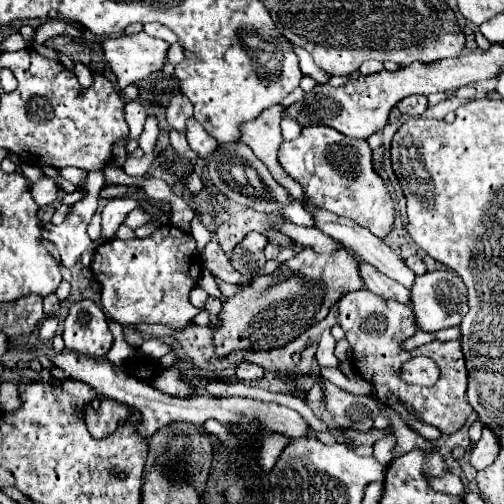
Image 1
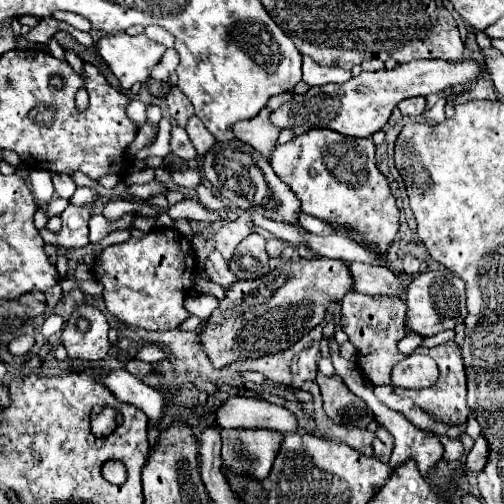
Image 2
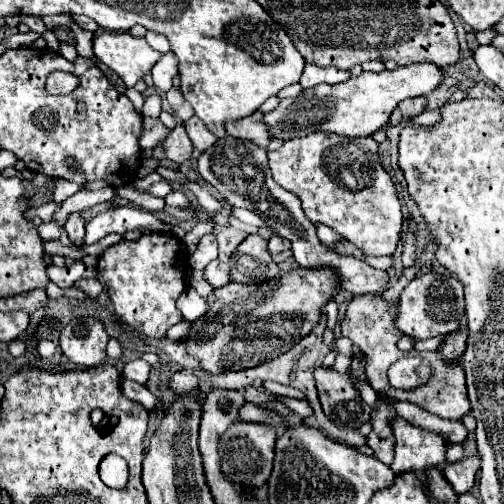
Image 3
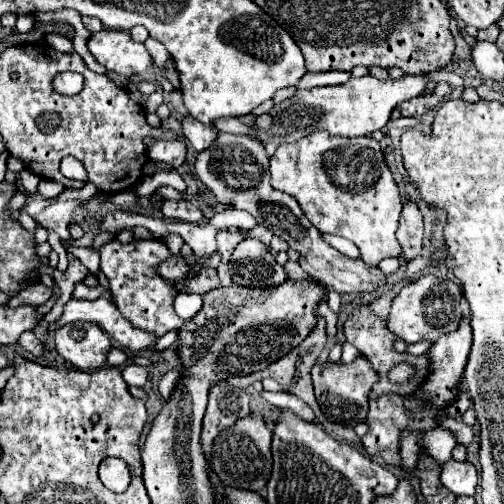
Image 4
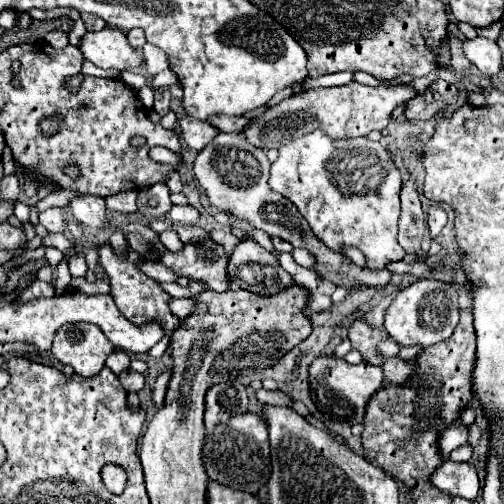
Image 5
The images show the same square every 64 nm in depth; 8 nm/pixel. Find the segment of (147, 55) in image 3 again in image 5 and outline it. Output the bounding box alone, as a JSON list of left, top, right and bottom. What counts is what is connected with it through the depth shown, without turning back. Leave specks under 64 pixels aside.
[80,28,144,70]

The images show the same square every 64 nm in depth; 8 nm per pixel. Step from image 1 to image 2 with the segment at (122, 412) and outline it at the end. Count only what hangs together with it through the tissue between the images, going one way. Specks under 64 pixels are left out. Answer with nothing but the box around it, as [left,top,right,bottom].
[92,408,116,438]

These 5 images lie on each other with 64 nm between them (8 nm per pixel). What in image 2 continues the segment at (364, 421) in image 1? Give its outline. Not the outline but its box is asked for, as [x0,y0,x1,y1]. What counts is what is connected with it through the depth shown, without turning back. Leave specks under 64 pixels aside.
[316,372,374,428]

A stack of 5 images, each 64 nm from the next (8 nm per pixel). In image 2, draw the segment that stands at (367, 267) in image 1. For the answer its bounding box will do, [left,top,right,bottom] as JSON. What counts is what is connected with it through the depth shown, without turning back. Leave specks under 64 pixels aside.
[346,262,400,296]

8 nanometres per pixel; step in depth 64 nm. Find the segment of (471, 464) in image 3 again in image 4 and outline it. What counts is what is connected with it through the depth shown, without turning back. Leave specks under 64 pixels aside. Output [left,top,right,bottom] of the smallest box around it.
[440,460,478,496]

